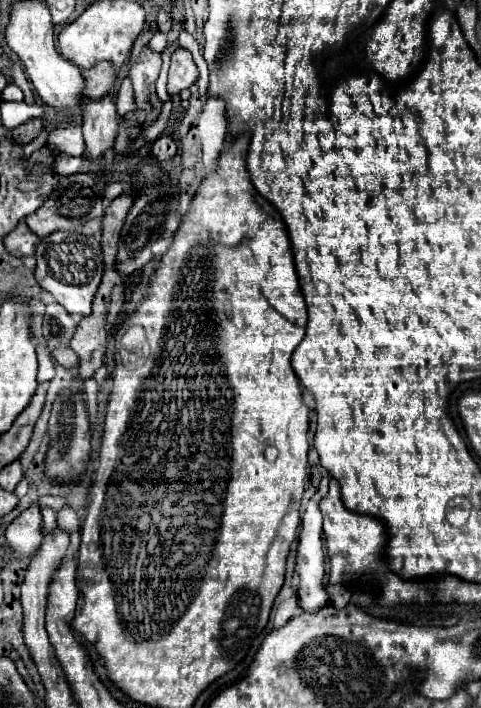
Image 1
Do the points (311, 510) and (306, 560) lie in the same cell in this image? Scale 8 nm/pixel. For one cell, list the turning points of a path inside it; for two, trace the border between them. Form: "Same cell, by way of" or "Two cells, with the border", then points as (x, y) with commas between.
Same cell, by way of (311, 535)

